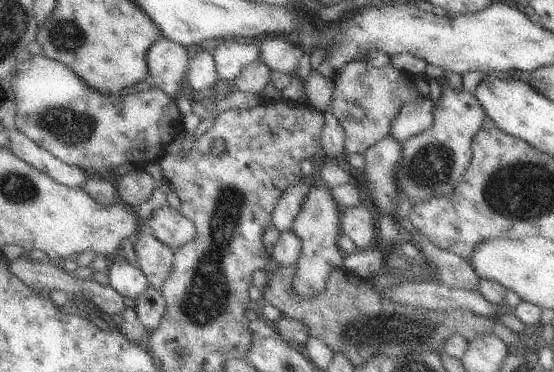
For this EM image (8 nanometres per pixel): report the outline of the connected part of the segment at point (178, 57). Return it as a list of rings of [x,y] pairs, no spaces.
[[[162,37],[148,49],[146,55],[149,79],[168,97],[187,93],[185,74],[190,60],[185,46]]]

